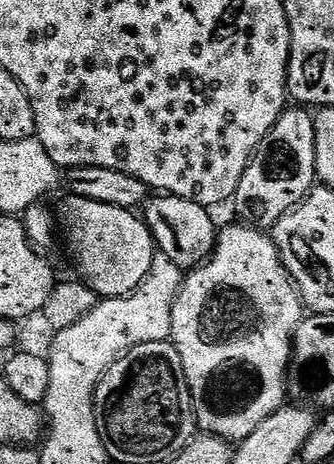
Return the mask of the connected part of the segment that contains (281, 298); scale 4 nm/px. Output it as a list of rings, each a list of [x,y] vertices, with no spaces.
[[[237,223],[223,228],[218,235],[218,241],[214,244],[214,254],[207,259],[206,264],[199,265],[185,274],[180,291],[176,295],[176,303],[172,307],[172,331],[170,340],[173,341],[176,351],[180,351],[180,359],[184,367],[184,375],[188,387],[194,396],[194,410],[198,416],[198,427],[202,433],[215,433],[217,437],[223,437],[225,441],[239,443],[256,431],[260,423],[264,423],[284,405],[288,397],[286,375],[290,368],[290,351],[292,338],[298,324],[304,316],[302,297],[298,293],[298,286],[294,284],[294,278],[290,276],[286,265],[282,261],[282,255],[274,246],[274,238],[269,232],[256,229],[253,225]]]

